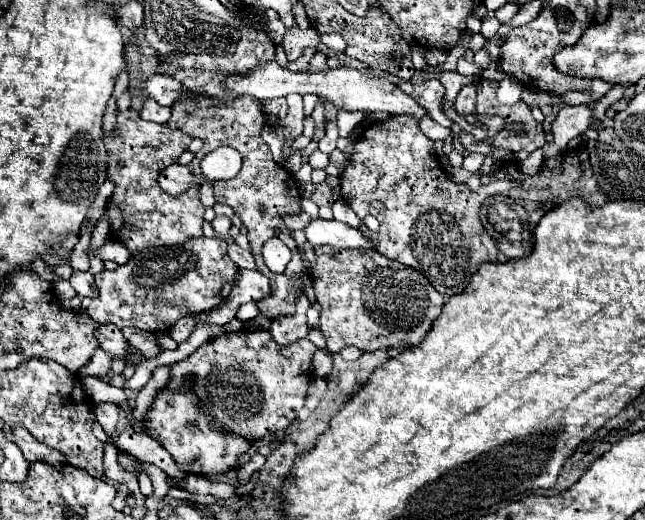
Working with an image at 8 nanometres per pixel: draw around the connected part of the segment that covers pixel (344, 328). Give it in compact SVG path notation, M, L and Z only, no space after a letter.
M317 246L317 264L311 270L315 298L321 304L321 332L327 338L327 350L339 352L343 346L357 346L363 352L379 348L407 348L423 342L433 322L443 310L443 296L419 274L401 262L389 260L377 250L349 250Z

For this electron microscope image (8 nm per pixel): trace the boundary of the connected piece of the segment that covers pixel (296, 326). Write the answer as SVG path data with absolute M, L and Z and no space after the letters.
M299 306L299 310L293 316L279 316L271 322L269 332L273 334L275 342L281 346L287 346L295 340L301 340L307 336L307 318L305 318L305 306Z

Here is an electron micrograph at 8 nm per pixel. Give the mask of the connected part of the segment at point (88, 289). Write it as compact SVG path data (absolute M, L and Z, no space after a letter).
M75 270L73 276L69 278L69 282L77 290L79 296L95 298L95 282L93 282L93 274L91 272L79 272L79 270Z

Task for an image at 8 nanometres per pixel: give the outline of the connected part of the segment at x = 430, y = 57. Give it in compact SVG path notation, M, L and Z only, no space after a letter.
M428 48L425 52L425 59L428 66L436 67L442 65L447 58L447 53L436 48Z

